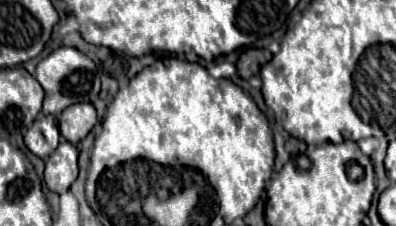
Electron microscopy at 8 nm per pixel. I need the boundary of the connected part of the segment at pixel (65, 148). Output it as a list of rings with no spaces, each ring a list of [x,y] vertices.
[[[62,139],[58,149],[46,159],[44,181],[50,191],[64,193],[70,189],[76,177],[78,177],[78,149]]]

